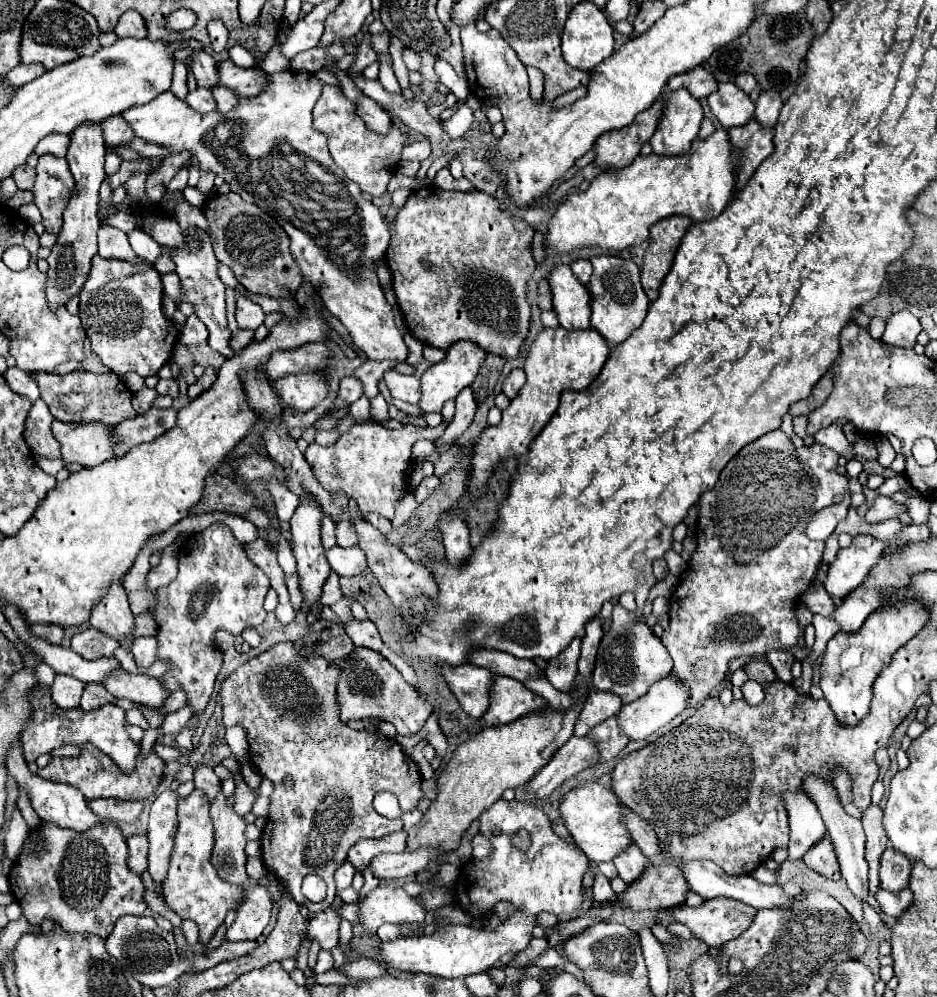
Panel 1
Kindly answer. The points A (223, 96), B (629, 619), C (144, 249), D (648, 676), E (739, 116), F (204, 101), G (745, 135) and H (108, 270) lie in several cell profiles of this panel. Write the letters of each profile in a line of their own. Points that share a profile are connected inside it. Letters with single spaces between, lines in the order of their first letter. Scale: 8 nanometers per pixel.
A
B D
C
E
F
G
H

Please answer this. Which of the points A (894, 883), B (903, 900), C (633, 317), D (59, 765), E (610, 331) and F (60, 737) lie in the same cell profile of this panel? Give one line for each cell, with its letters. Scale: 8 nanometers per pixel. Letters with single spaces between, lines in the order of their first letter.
A
B
C E
D
F

